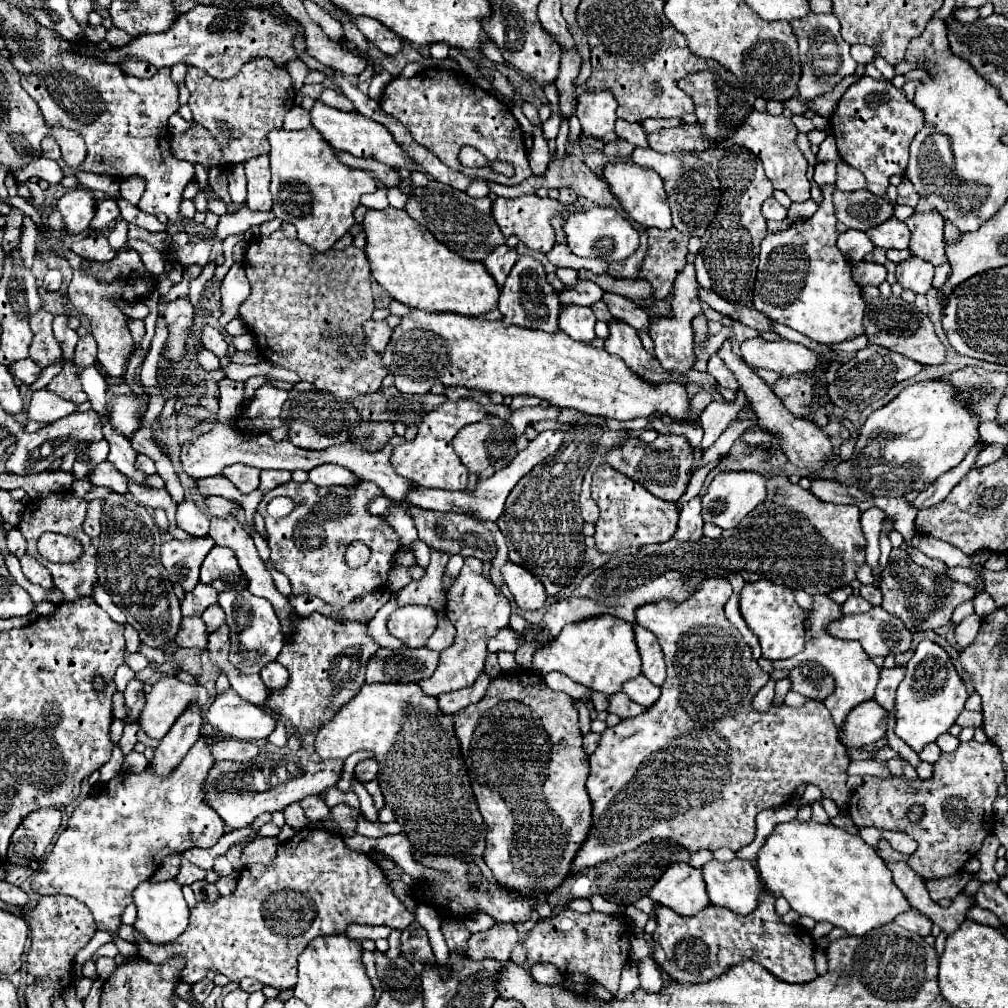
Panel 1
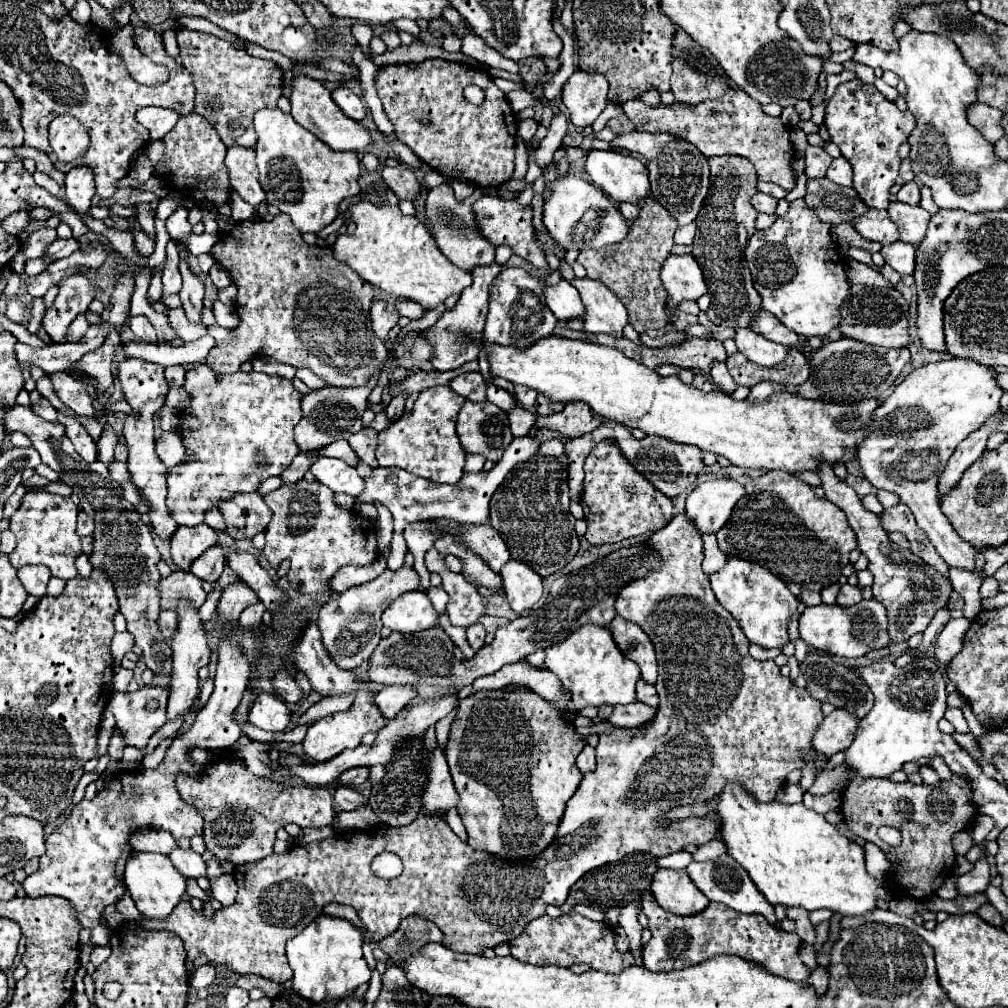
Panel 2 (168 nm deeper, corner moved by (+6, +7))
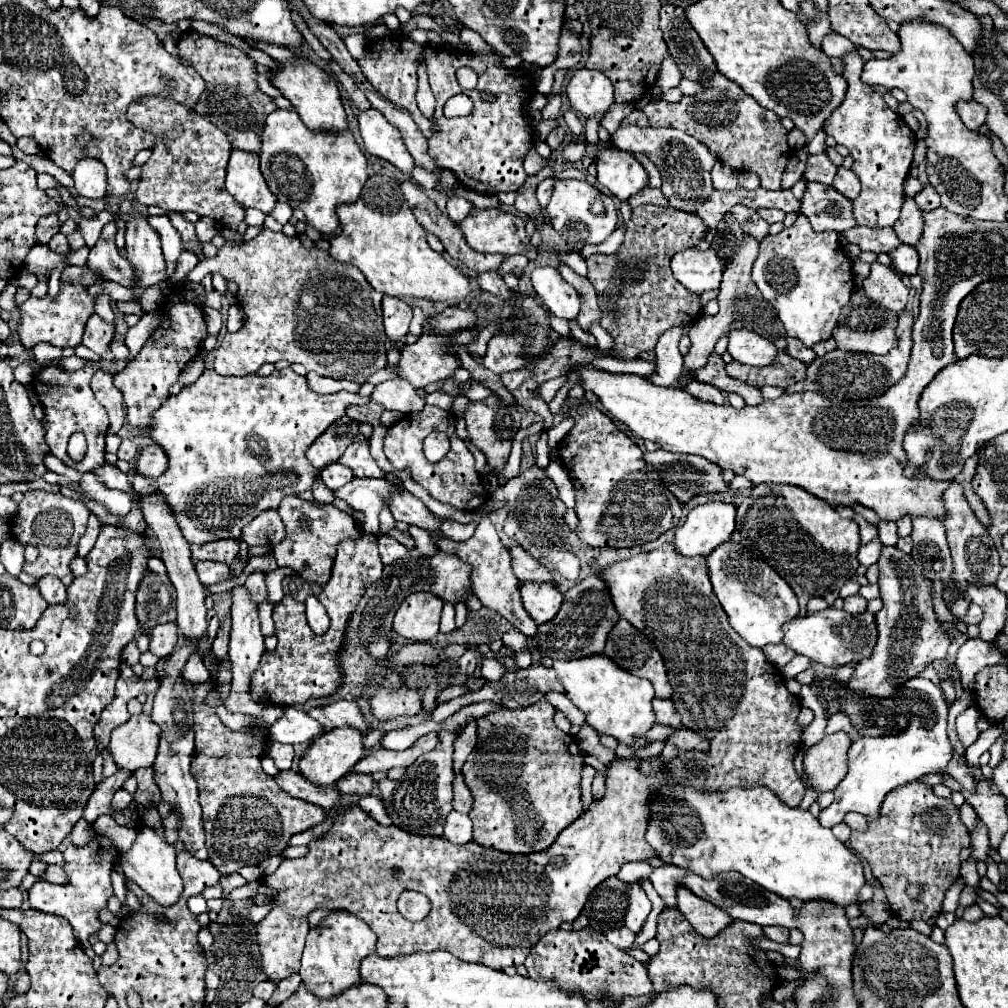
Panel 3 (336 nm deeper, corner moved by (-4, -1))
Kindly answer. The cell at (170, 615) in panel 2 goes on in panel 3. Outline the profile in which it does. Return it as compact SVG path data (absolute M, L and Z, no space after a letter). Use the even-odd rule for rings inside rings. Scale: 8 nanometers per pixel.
M161 624L151 630L151 644L149 652L157 658L167 658L177 644L177 626L175 624Z

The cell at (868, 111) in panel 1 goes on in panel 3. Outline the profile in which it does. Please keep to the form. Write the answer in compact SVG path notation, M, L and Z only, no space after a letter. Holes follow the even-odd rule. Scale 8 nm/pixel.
M853 50L843 58L843 76L849 82L845 100L829 116L823 130L827 136L833 136L837 144L843 144L849 150L849 156L855 160L851 170L861 180L861 194L853 200L853 218L859 226L885 228L897 222L901 204L903 204L903 182L907 180L909 166L913 160L915 134L907 128L903 118L895 114L871 86L861 82L863 58Z

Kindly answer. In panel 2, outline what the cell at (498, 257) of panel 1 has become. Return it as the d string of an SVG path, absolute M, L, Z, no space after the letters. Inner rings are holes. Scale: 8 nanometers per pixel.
M493 262L493 266L477 266L477 270L473 270L473 284L461 292L461 298L457 300L453 310L445 310L445 314L439 318L439 322L435 326L429 328L429 338L435 344L435 356L433 356L433 366L435 370L457 370L459 366L463 366L465 362L477 360L479 356L479 346L477 342L481 340L481 332L485 326L485 318L489 312L489 286L493 282L493 278L499 274L501 266Z

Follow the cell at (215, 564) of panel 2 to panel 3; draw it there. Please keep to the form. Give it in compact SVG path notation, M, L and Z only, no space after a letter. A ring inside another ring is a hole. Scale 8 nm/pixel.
M197 562L195 564L195 570L199 574L199 580L209 586L209 584L217 584L217 582L223 582L229 578L231 574L231 568L223 562Z

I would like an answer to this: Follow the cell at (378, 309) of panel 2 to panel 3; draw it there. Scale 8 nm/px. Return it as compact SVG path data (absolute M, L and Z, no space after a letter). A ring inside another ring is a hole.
M383 296L383 324L391 342L401 340L409 332L411 322L411 306L401 298Z

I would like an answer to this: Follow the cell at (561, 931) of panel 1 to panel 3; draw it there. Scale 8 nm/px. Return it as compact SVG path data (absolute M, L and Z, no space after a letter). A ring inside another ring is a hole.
M551 930L533 948L525 960L529 976L533 980L559 982L563 990L579 990L583 998L597 1000L601 986L611 986L613 998L621 1002L625 996L643 996L653 992L653 984L647 976L645 964L637 962L617 946L613 946L601 932L585 930Z

